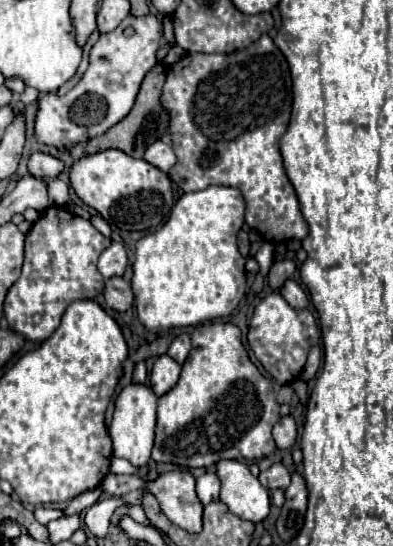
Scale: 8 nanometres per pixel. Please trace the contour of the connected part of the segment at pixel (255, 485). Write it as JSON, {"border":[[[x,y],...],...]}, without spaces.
{"border":[[[221,459],[215,467],[221,481],[221,501],[237,517],[253,523],[263,521],[269,515],[269,493],[249,467],[235,459]]]}

